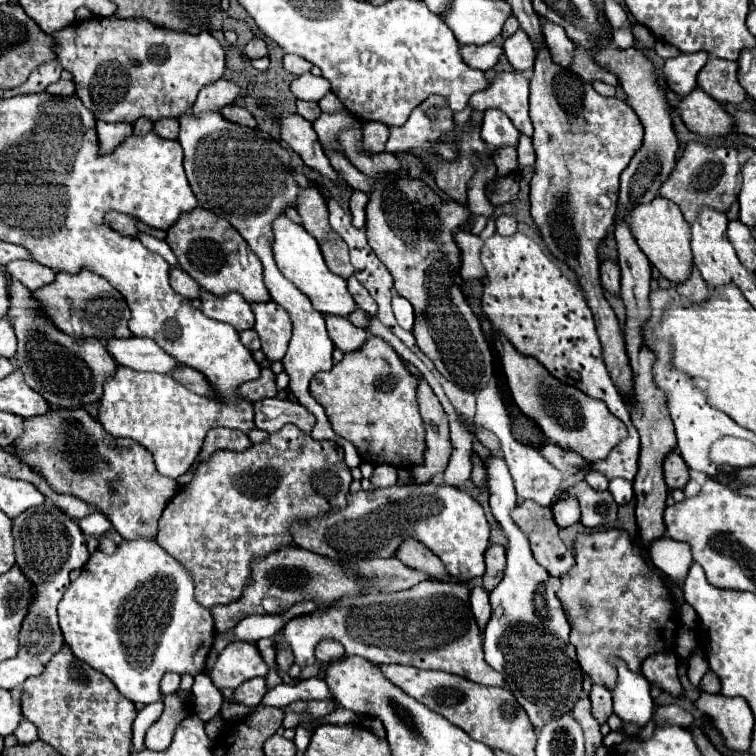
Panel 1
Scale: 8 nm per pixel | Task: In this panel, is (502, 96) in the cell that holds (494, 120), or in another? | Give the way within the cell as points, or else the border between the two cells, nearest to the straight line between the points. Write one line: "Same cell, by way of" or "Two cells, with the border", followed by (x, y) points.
Two cells, with the border (484, 113), (490, 109), (503, 111), (522, 135)

